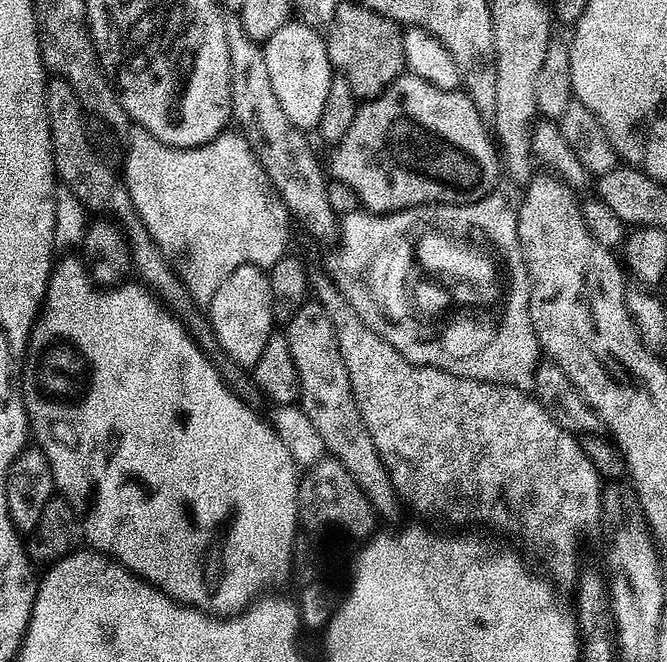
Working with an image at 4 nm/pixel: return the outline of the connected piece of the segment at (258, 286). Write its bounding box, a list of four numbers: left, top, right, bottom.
[206,264,274,369]

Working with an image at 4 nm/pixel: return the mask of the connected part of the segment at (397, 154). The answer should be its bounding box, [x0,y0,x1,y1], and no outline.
[326,74,502,212]

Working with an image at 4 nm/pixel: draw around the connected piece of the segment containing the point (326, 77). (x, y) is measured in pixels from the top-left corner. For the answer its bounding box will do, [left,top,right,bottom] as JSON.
[262,18,334,129]

